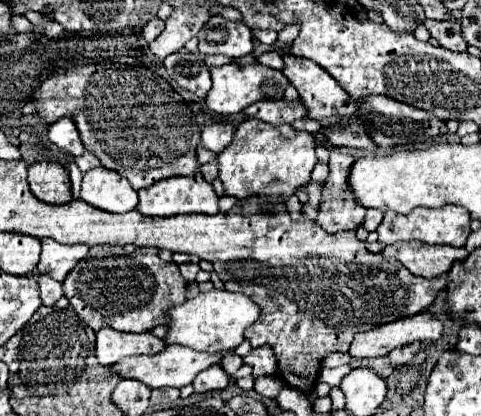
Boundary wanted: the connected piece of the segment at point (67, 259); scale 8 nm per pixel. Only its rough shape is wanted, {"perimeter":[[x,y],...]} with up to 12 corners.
{"perimeter":[[42,239],[38,273],[62,283],[88,255],[86,245]]}

